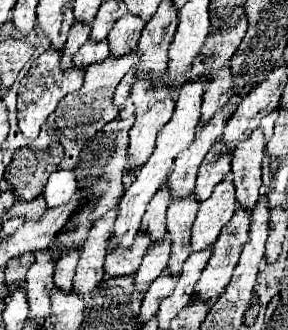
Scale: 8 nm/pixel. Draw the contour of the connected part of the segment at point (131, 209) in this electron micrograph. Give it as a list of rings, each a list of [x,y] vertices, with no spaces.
[[[199,76],[199,78],[187,80],[183,84],[183,88],[179,88],[179,92],[177,92],[177,108],[175,108],[175,114],[173,114],[171,122],[167,126],[163,126],[163,130],[159,132],[155,152],[143,164],[143,168],[137,172],[135,182],[125,190],[125,196],[121,198],[119,216],[117,216],[117,222],[115,222],[115,236],[111,238],[113,246],[125,246],[125,248],[131,246],[131,242],[135,240],[135,234],[141,228],[141,218],[143,218],[143,214],[147,210],[147,204],[151,202],[153,194],[165,184],[167,174],[171,172],[173,160],[177,158],[177,154],[181,150],[185,150],[193,142],[195,128],[199,126],[199,118],[201,118],[201,104],[203,104],[203,94],[205,94],[205,84],[209,80],[211,80],[209,76]]]

